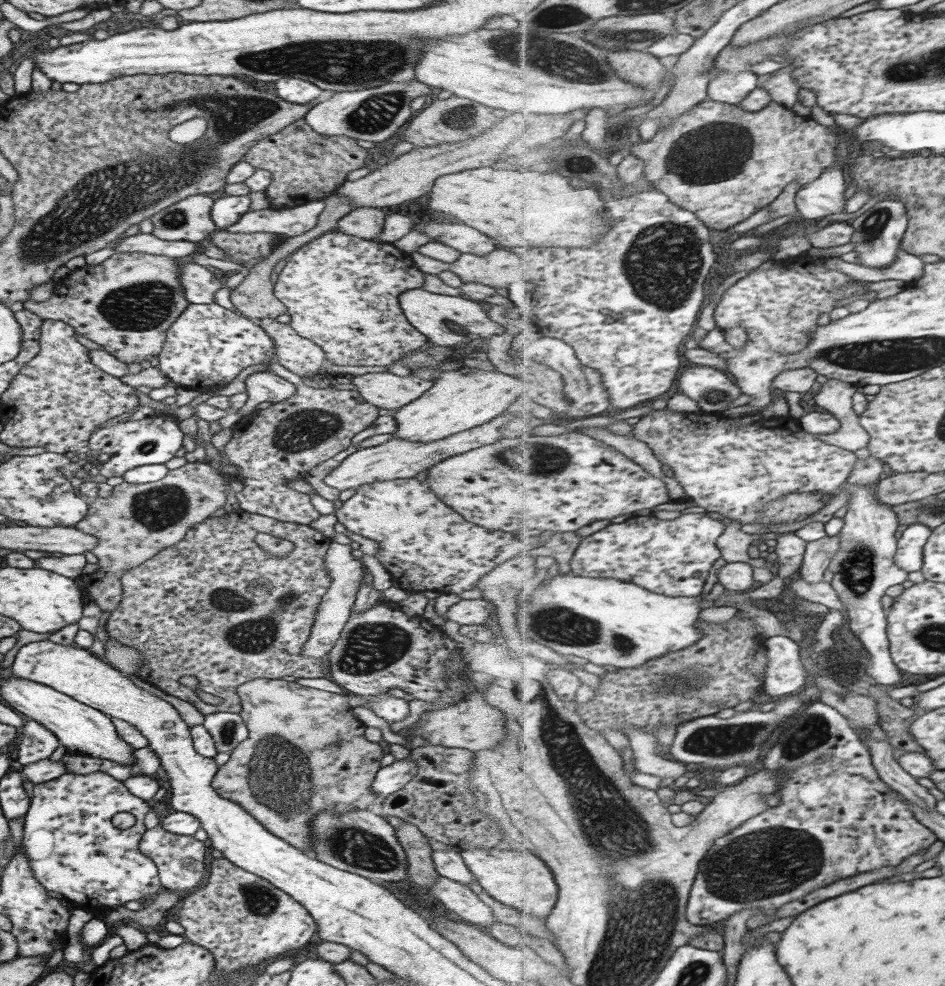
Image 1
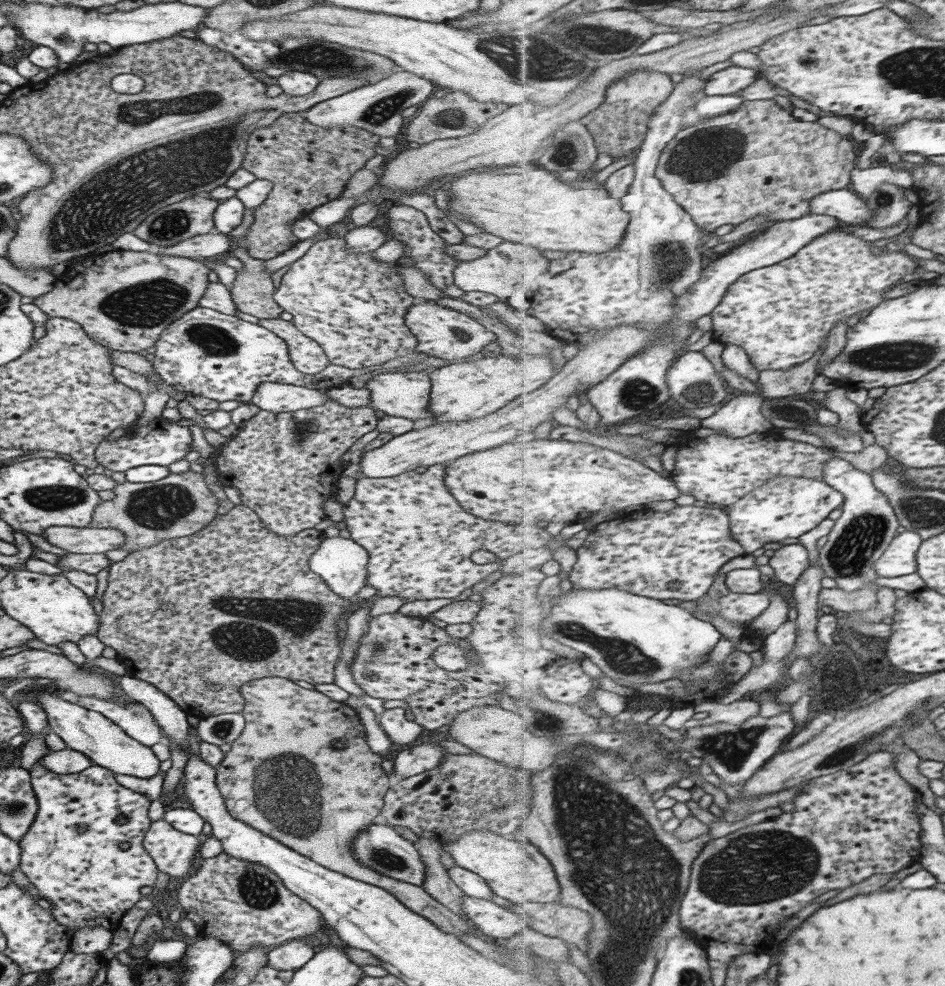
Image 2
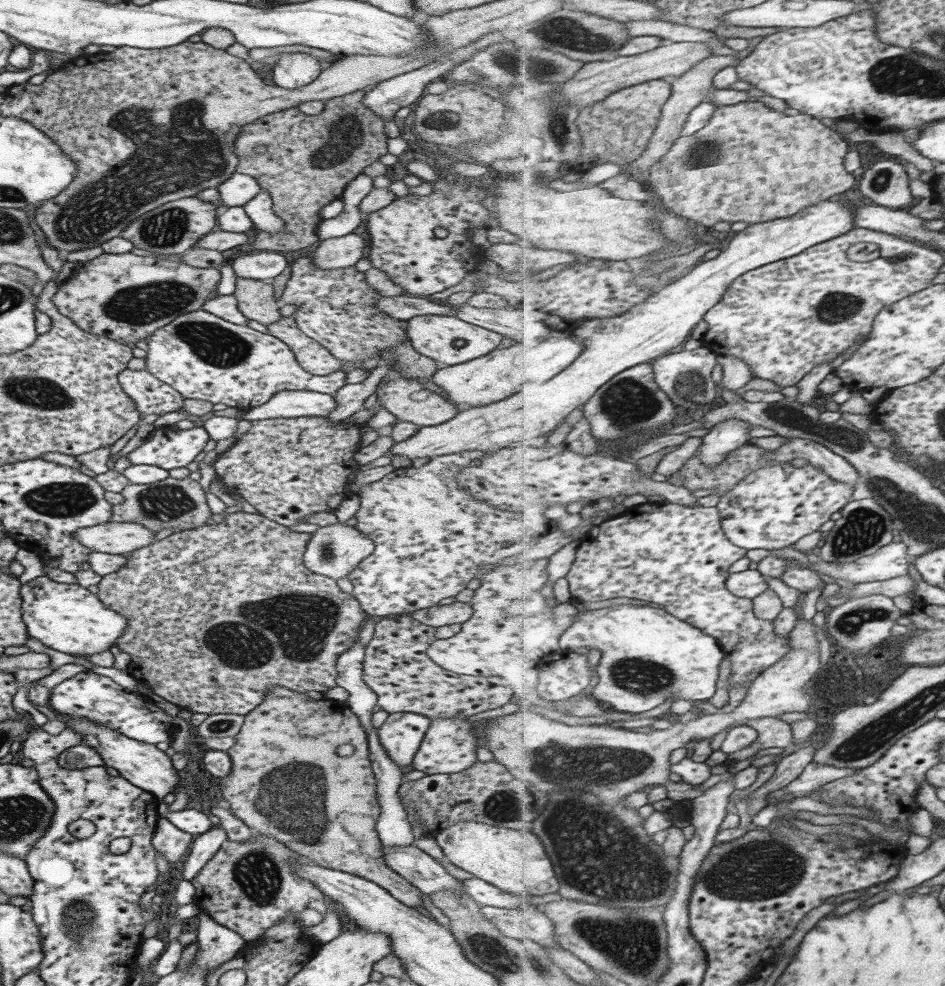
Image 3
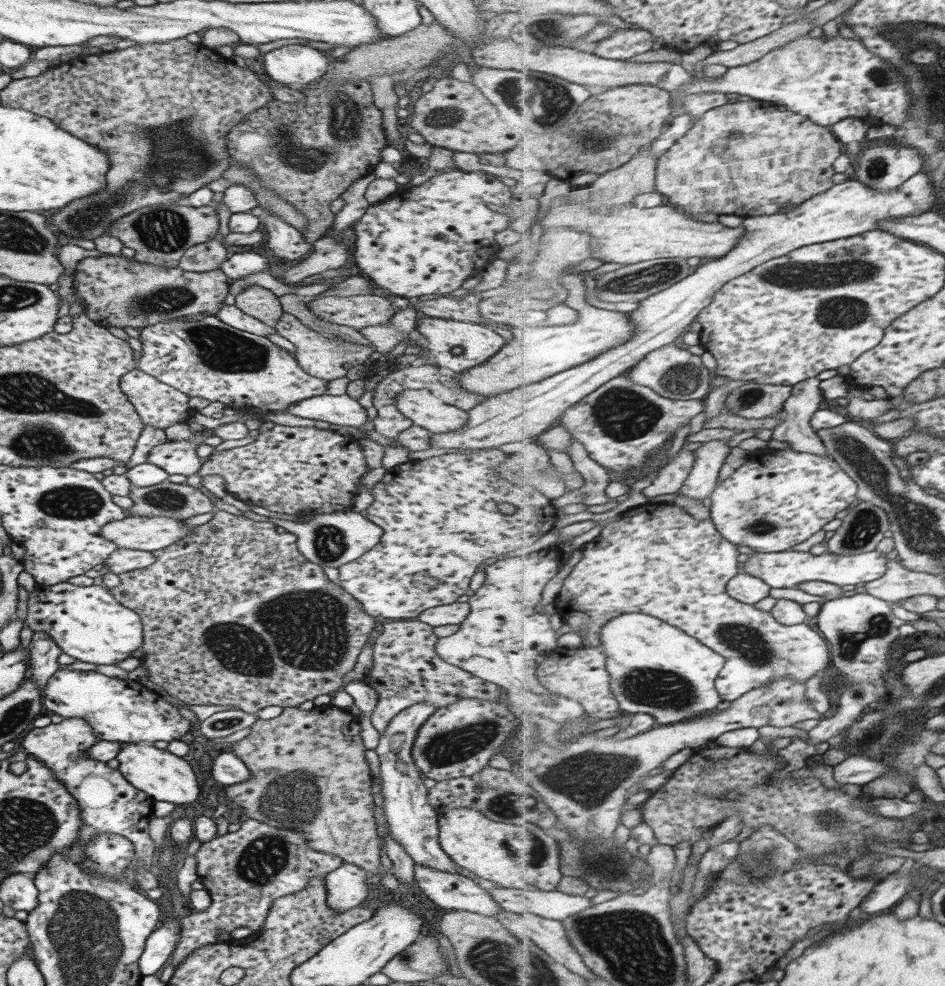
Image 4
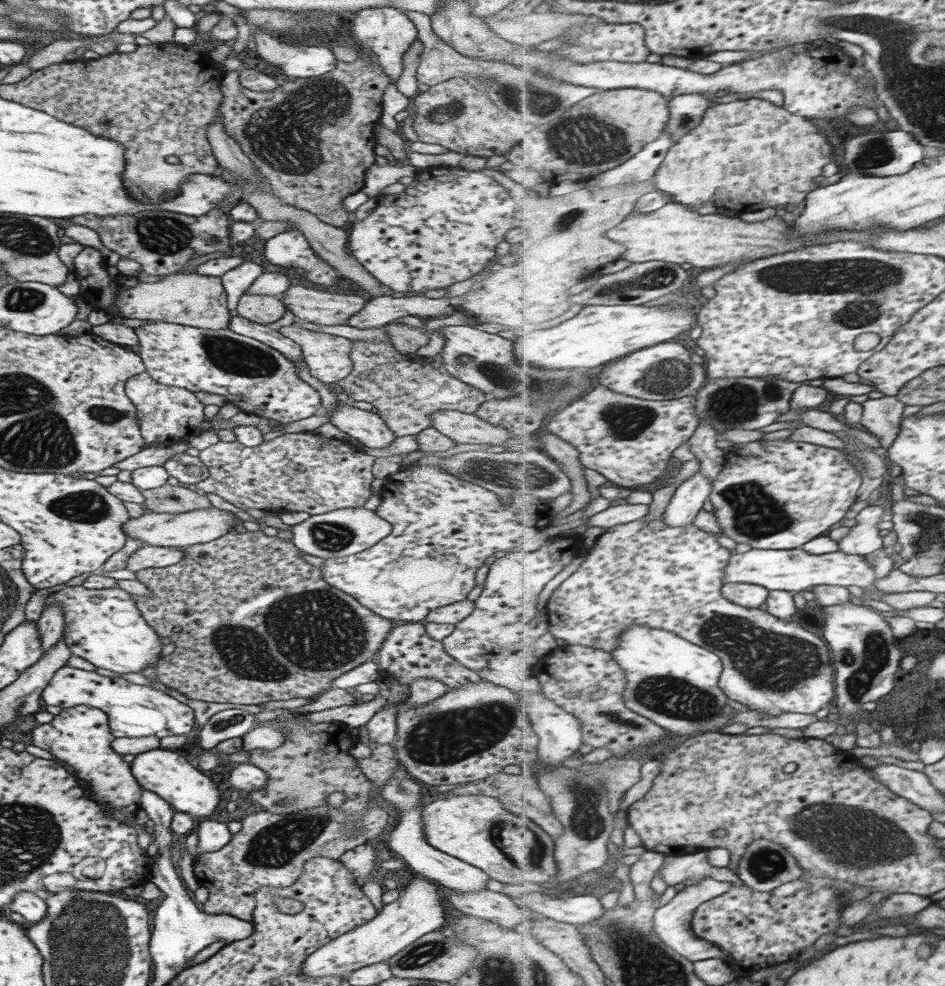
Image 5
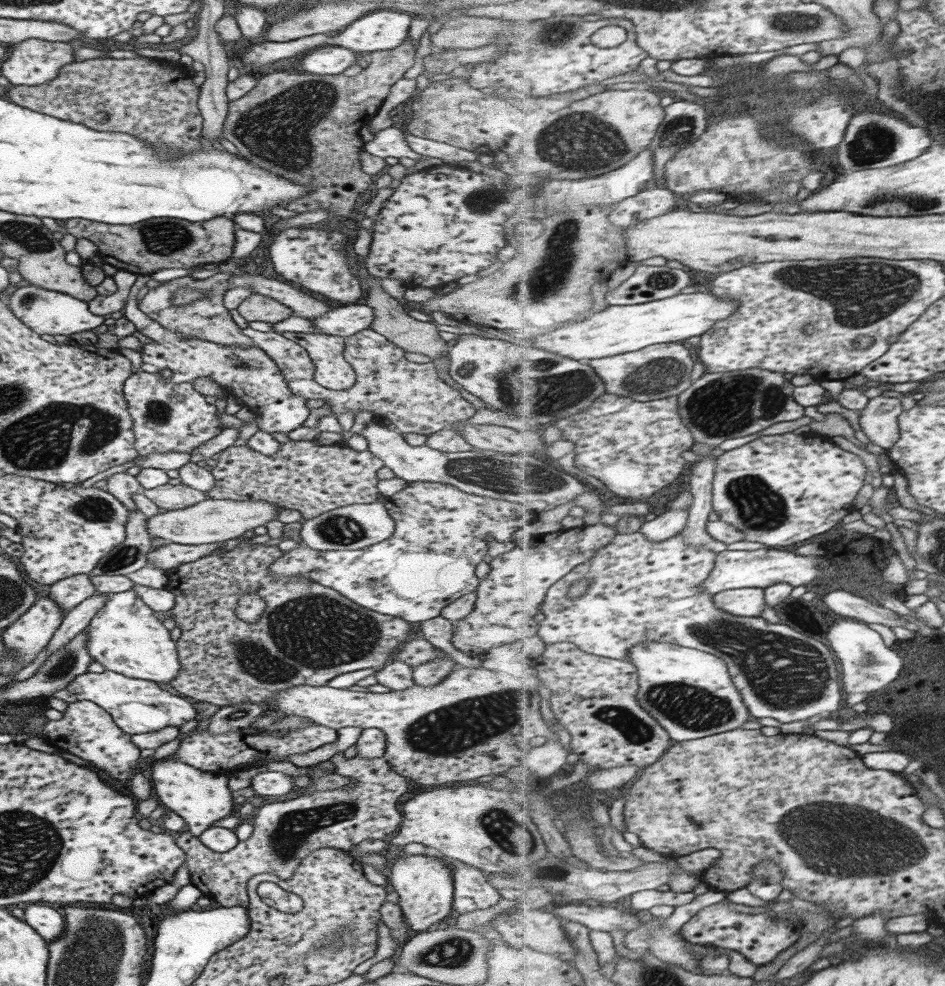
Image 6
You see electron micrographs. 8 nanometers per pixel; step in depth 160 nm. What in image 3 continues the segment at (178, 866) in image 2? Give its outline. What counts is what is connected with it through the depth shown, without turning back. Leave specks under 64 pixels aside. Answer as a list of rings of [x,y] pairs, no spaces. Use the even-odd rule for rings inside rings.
[[[159,817],[152,834],[151,844],[170,864],[181,860],[187,854],[187,846],[195,836],[175,828],[165,818]]]

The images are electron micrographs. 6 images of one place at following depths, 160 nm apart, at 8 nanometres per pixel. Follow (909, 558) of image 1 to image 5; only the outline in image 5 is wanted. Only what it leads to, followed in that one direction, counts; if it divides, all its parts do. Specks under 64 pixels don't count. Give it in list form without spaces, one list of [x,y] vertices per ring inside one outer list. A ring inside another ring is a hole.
[[[803,547],[791,550],[763,550],[759,548],[751,548],[745,553],[734,553],[730,558],[729,566],[725,569],[726,578],[724,584],[728,582],[746,582],[761,586],[766,586],[770,591],[773,590],[787,590],[791,592],[800,592],[803,590],[811,590],[814,586],[831,585],[831,586],[861,586],[861,588],[873,588],[876,581],[877,572],[875,568],[864,556],[847,554],[841,550],[837,552],[830,552],[829,554],[811,554]]]

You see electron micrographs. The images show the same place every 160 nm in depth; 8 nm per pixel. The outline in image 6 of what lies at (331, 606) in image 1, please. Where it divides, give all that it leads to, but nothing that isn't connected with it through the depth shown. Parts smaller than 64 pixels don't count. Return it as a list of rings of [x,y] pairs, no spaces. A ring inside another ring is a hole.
[[[384,503],[349,504],[323,512],[315,518],[305,519],[300,524],[299,538],[307,548],[316,551],[357,550],[379,543],[394,531],[393,519],[387,514]]]

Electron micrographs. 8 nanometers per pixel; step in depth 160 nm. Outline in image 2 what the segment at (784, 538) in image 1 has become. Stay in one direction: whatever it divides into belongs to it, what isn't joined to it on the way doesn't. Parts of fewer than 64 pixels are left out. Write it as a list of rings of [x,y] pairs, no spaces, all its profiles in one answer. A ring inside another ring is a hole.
[[[800,543],[783,545],[780,549],[775,551],[775,555],[773,555],[769,561],[769,565],[775,570],[776,580],[785,587],[795,587],[798,580],[802,577],[802,574],[811,568],[809,564],[809,550]]]

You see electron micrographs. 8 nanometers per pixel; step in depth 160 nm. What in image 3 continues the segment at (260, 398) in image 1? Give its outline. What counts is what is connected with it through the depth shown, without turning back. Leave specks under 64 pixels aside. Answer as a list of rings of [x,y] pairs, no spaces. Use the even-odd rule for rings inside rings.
[[[280,390],[275,391],[267,402],[246,410],[239,420],[253,422],[303,416],[323,418],[333,412],[334,406],[334,398],[330,394],[310,390]]]

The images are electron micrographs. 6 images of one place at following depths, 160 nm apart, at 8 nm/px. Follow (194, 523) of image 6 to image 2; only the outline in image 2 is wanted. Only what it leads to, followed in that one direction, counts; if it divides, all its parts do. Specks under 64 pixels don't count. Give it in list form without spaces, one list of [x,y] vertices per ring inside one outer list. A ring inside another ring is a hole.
[[[50,526],[42,530],[42,537],[57,548],[73,554],[99,554],[120,548],[124,541],[116,528],[73,528]]]

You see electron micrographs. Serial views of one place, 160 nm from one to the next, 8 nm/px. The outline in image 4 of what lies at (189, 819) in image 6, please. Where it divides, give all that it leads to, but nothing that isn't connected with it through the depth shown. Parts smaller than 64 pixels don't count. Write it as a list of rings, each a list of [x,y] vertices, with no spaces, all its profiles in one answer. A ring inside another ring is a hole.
[[[122,742],[114,758],[119,763],[117,770],[123,779],[153,801],[169,802],[175,806],[199,800],[197,778],[190,764],[169,753],[166,749],[157,749],[152,744]]]

